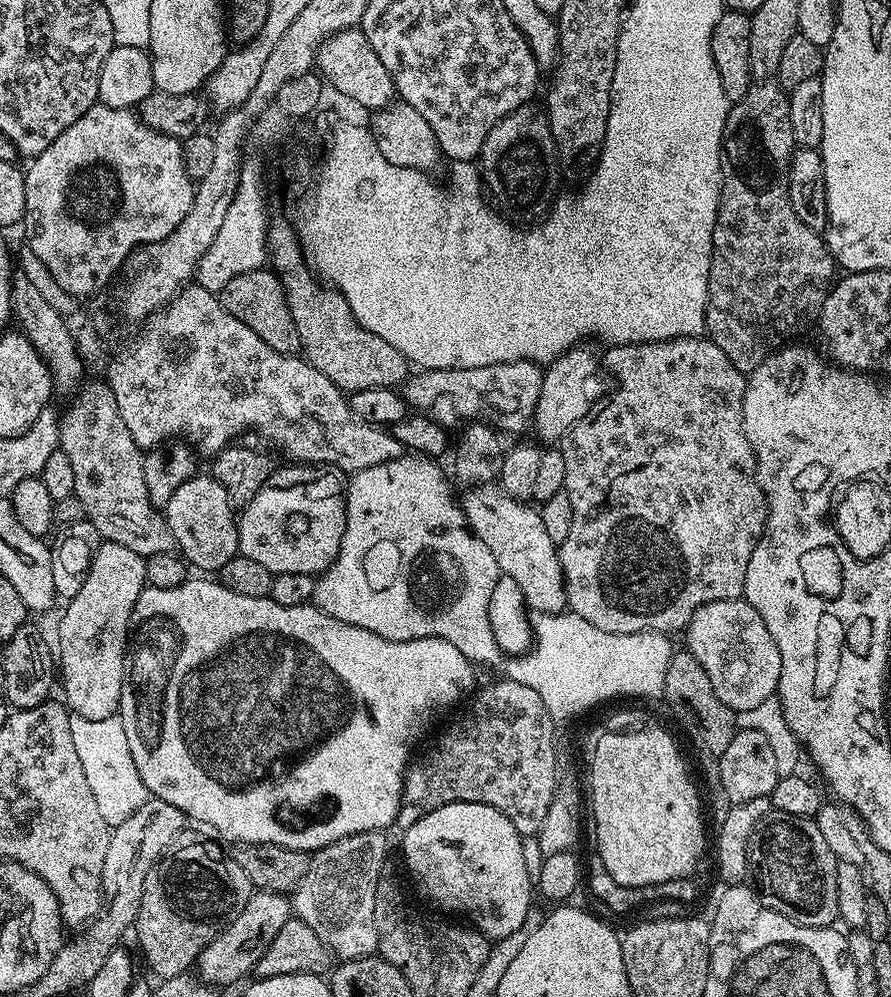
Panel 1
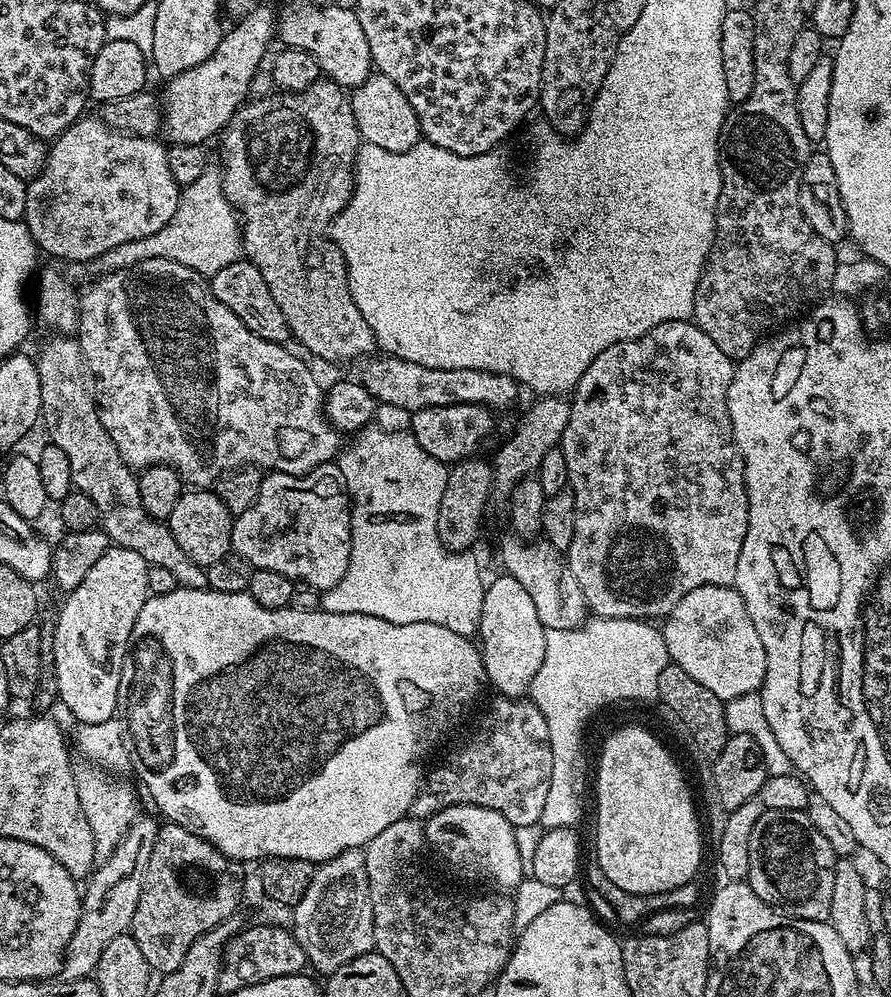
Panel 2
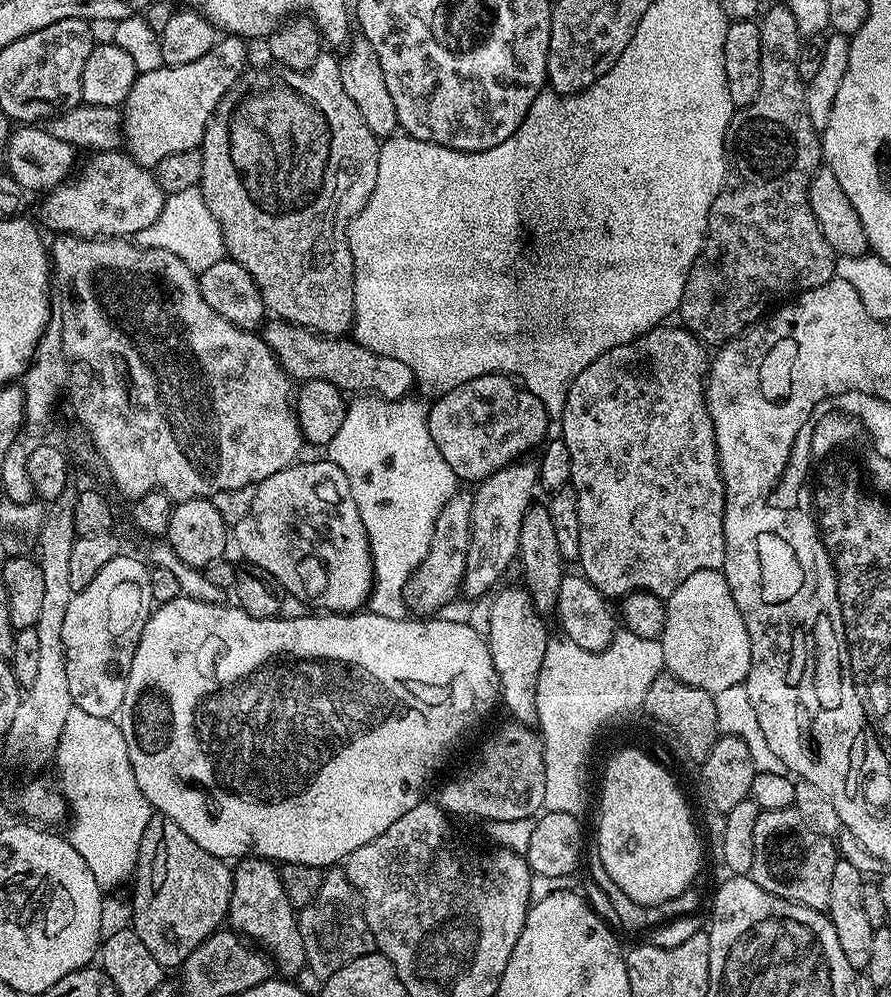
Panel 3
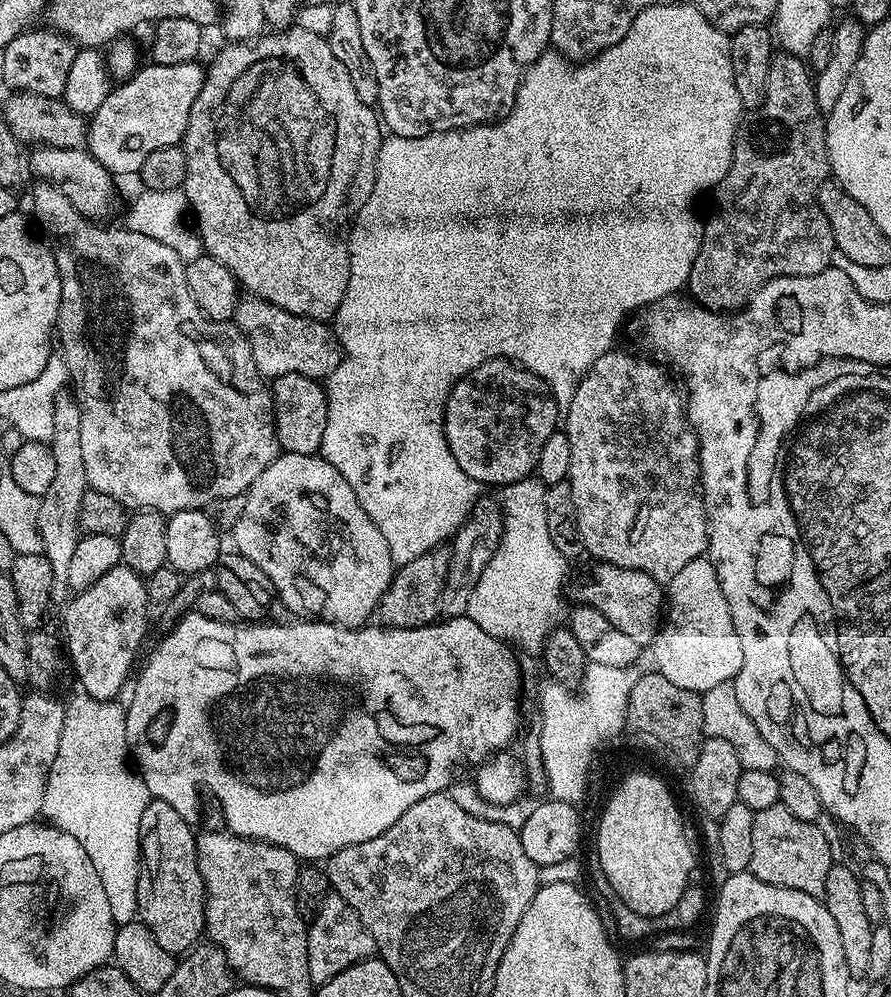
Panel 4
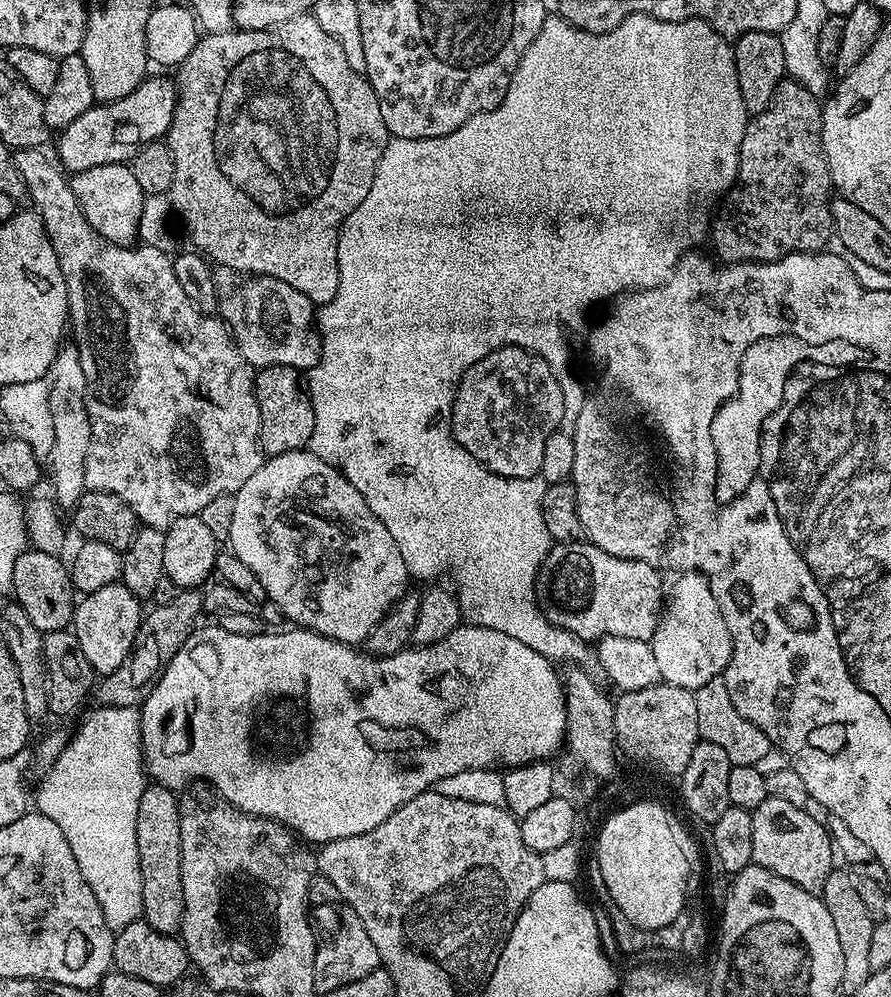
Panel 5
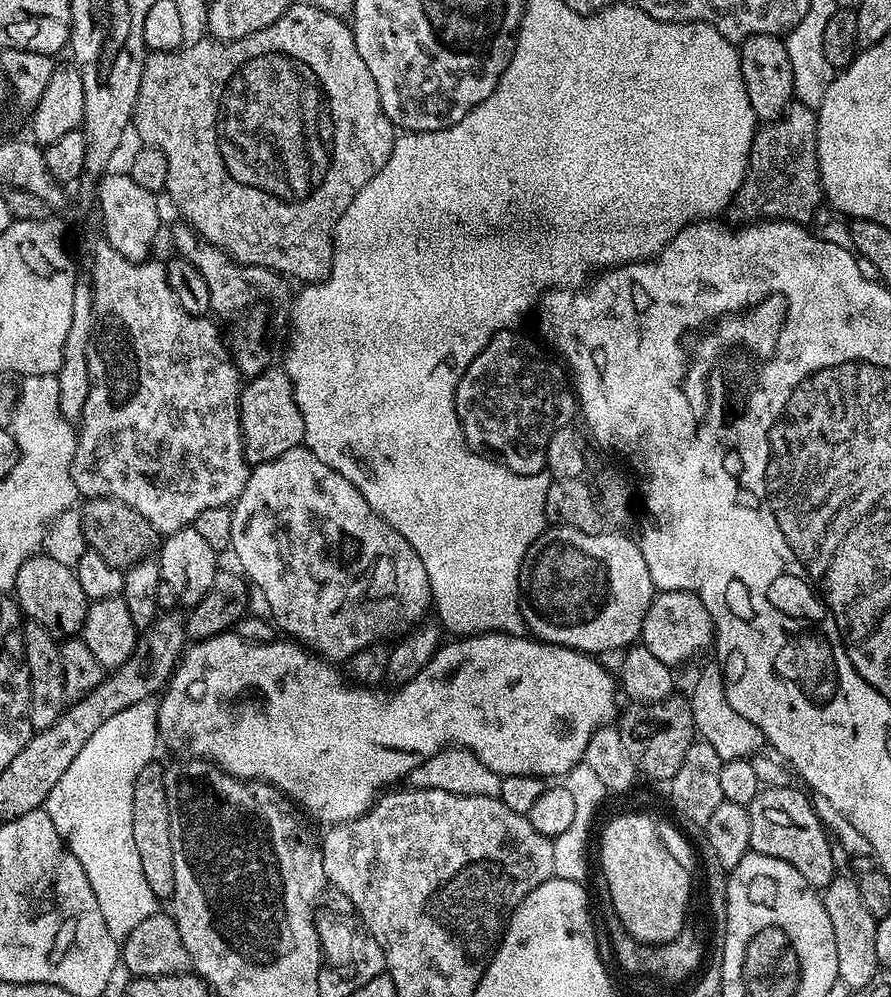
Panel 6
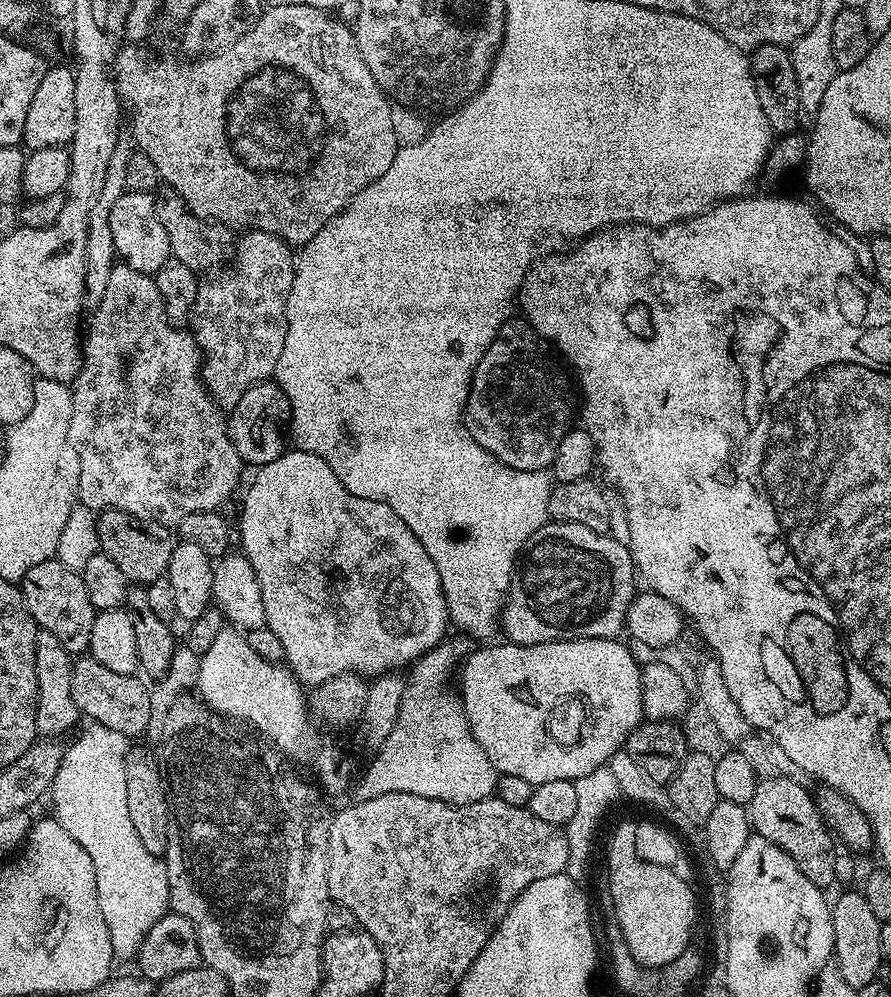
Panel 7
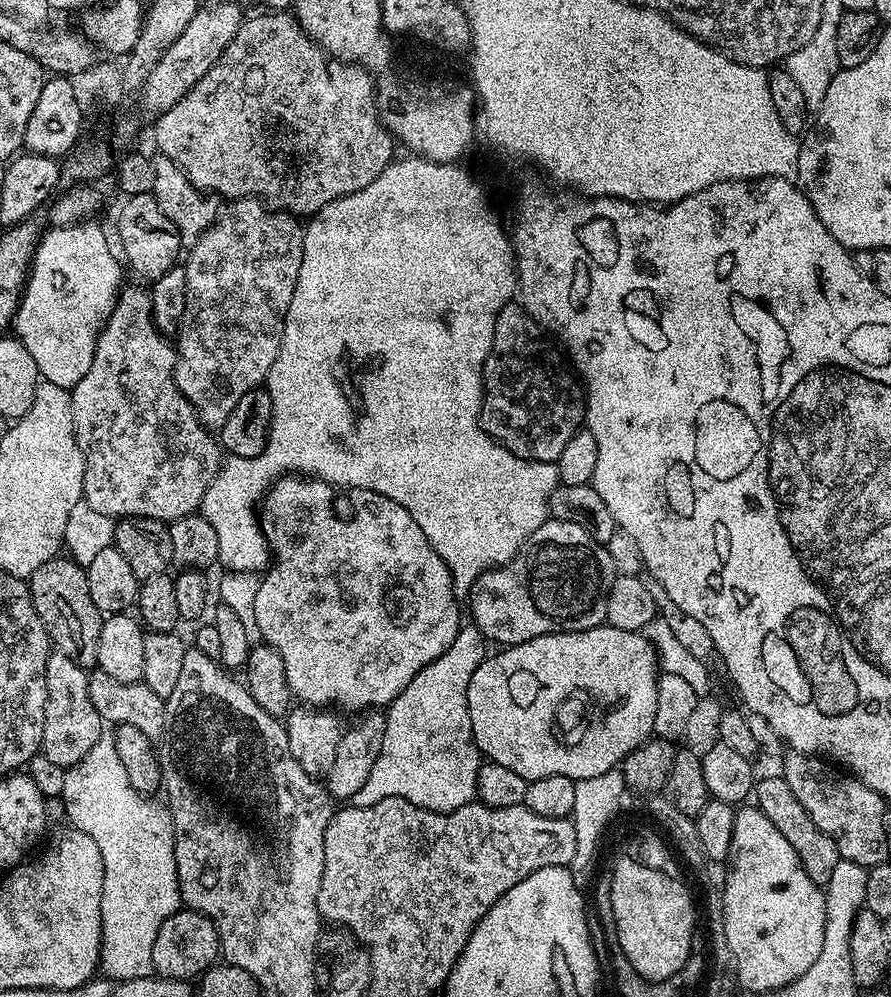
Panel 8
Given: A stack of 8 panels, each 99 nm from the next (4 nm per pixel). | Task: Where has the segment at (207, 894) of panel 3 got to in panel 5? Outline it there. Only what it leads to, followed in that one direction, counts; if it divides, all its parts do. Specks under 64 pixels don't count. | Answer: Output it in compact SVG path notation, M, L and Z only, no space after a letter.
M155 782L145 787L138 802L136 841L142 870L142 918L154 930L176 934L184 920L184 895L182 894L182 834L180 814L182 804L176 801L173 789Z

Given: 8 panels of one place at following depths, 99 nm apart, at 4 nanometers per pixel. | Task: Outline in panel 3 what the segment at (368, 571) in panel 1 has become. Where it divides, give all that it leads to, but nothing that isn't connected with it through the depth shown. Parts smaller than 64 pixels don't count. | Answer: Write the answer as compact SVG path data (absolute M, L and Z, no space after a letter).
M361 395L359 398L347 405L344 409L344 417L342 418L342 426L338 426L338 434L334 434L332 441L326 446L327 459L338 466L338 470L342 470L342 474L346 474L346 478L350 482L350 494L354 498L354 502L358 506L358 514L362 518L362 526L368 535L368 545L372 551L372 593L368 595L367 611L374 614L382 614L382 618L396 618L397 610L405 610L406 608L406 589L408 580L412 576L412 571L416 569L428 552L430 546L430 538L434 534L434 522L438 518L438 514L442 510L442 506L446 506L446 502L458 490L458 478L454 474L454 470L450 470L450 466L446 466L446 458L442 458L442 454L438 450L438 446L434 446L434 438L430 438L430 430L428 429L428 410L429 405L423 404L420 400L412 400L413 398L405 398L402 400L382 400L378 396Z

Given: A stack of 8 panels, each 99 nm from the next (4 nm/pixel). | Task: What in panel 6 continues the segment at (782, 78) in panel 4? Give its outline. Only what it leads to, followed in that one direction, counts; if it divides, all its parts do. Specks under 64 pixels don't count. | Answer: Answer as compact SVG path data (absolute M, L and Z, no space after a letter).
M793 102L777 120L767 121L757 131L748 155L748 169L744 175L744 181L736 191L734 209L736 208L737 214L744 222L793 220L796 224L808 226L813 223L812 215L815 214L819 204L822 204L822 189L816 149L816 112L805 104Z

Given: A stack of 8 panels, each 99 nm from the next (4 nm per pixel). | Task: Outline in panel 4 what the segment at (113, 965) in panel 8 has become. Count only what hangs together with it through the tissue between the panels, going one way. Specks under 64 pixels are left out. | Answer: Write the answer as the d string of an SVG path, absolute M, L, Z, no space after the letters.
M77 694L72 701L67 701L64 704L62 742L58 742L58 758L54 758L54 766L50 766L50 774L46 778L42 816L47 823L70 834L70 838L78 838L78 846L86 850L86 858L94 862L94 870L98 870L98 878L102 878L106 899L110 902L110 914L118 926L133 923L137 919L140 823L142 810L146 810L149 799L144 780L130 767L125 705L116 700L99 700L83 694Z

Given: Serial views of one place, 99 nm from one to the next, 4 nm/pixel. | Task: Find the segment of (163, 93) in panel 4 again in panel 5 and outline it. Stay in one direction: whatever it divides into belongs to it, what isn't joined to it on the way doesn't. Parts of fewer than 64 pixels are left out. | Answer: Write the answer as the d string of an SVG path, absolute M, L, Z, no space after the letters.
M155 74L149 75L134 91L126 94L126 98L97 103L63 128L56 144L58 163L65 173L75 174L90 170L90 166L131 162L142 146L167 137L175 109L175 83Z

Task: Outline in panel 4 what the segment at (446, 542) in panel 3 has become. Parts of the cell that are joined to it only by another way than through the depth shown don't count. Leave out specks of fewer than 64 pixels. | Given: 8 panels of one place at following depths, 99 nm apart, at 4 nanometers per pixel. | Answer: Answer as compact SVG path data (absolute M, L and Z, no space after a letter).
M437 546L414 558L414 562L399 565L390 586L382 594L380 605L374 613L375 619L386 628L427 628L429 624L437 623L449 562L449 549Z

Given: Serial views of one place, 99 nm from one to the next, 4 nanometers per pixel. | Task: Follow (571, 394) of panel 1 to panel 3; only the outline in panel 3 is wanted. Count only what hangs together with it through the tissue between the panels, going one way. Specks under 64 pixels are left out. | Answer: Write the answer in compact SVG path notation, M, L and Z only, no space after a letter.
M528 458L521 459L475 485L470 518L470 550L466 554L468 571L464 573L463 595L480 596L487 588L495 589L496 579L500 576L496 568L508 568L517 559L519 528L525 510L533 503L532 491L538 488L538 468L530 461Z

